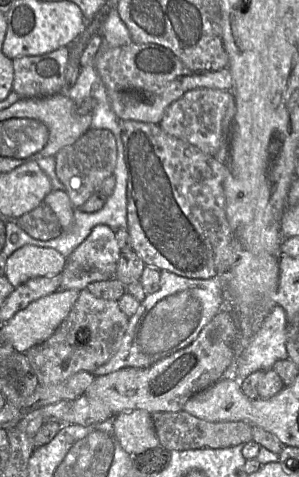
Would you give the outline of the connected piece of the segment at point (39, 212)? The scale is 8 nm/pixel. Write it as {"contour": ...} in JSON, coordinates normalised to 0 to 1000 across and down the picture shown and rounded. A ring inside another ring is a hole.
{"contour":[[[147,421],[54,465],[107,499],[140,505],[184,501],[207,488],[191,451]]]}

